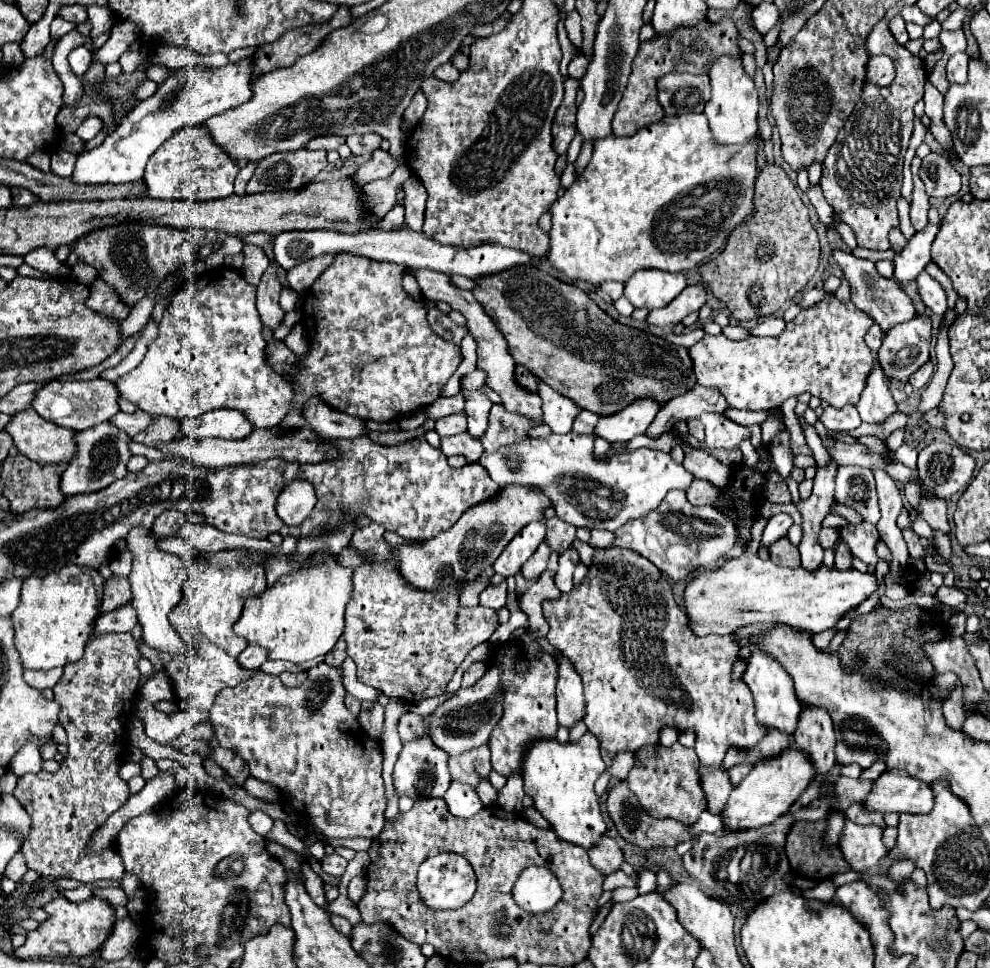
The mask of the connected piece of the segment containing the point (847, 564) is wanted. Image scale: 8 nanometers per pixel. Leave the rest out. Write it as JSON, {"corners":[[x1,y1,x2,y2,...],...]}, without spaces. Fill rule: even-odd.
{"corners":[[847,543,837,545,837,549,835,549,835,567,837,567,839,571,849,571,849,569,853,569,853,553,849,551]]}

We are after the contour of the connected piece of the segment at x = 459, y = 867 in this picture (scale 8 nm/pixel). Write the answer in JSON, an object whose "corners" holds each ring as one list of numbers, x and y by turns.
{"corners":[[441,853,435,857,429,857,419,867,417,877,417,889,425,901,425,905,433,909,455,909,463,907,475,893,475,871,473,867,455,853]]}

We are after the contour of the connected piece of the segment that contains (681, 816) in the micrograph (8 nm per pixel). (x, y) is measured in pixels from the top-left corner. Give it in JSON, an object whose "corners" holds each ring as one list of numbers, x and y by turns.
{"corners":[[675,743,673,747,663,745,649,745,637,751,637,765,629,773,629,789,639,797,641,805,651,817,657,819,675,819,683,825,693,825,699,815,707,809,705,795,699,785,699,759,693,749,685,749,683,745]]}

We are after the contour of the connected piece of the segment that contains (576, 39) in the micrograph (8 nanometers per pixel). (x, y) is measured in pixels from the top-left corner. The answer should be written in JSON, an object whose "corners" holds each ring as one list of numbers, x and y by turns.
{"corners":[[571,11,569,17,565,19,565,31,569,35,569,41,573,43,575,49,581,49,583,33,581,33,581,15,577,11]]}

